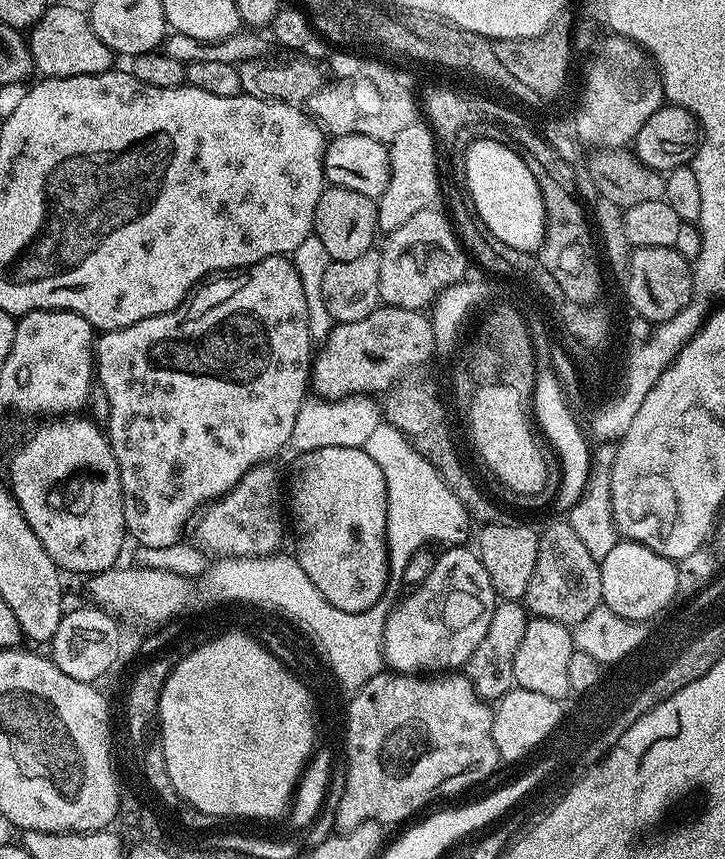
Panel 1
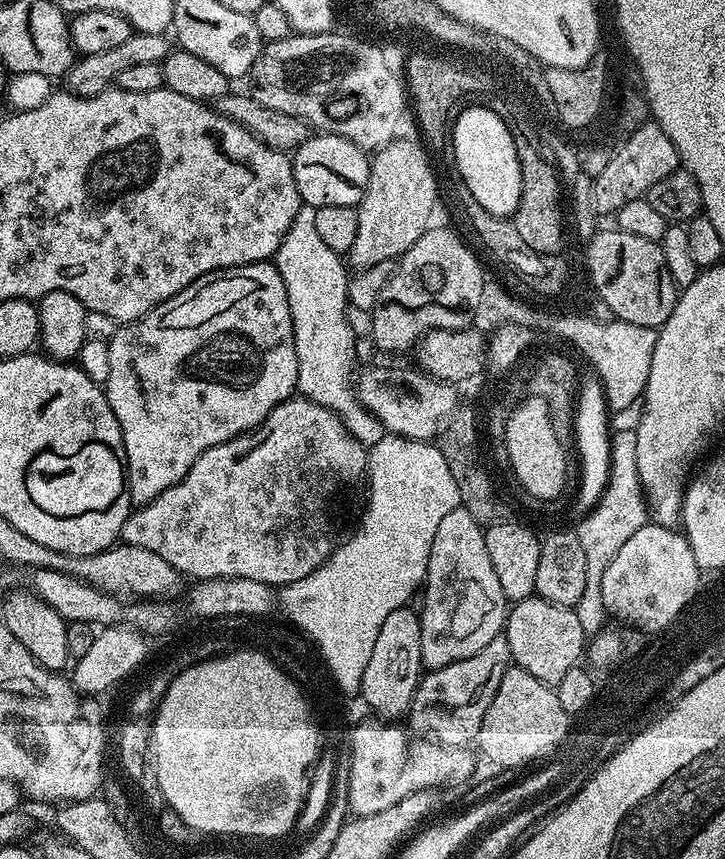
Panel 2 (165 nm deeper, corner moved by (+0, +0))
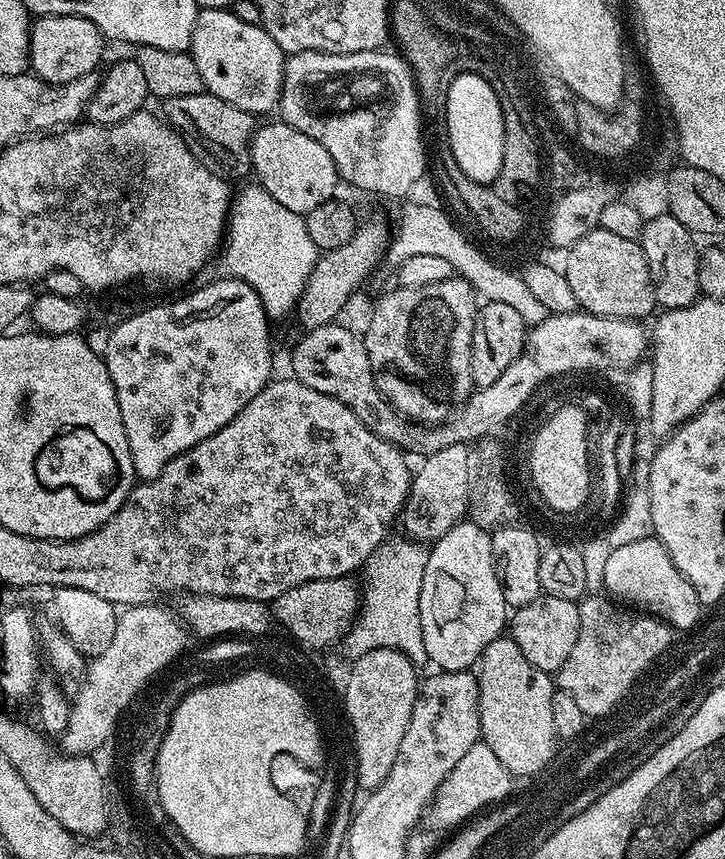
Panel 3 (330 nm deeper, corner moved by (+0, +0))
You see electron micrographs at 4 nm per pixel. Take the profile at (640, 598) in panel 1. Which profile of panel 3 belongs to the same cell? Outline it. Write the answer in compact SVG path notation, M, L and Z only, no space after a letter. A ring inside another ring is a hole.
M655 538L630 542L610 554L606 561L603 591L629 609L664 621L673 630L693 631L702 620L702 605L694 586L690 586L682 570L674 566L662 541Z

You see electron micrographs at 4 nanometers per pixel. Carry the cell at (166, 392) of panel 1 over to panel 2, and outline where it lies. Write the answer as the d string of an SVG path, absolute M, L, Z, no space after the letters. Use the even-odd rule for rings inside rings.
M275 263L242 264L231 269L227 274L216 274L195 286L171 296L167 304L159 304L153 312L145 314L141 320L125 324L115 329L112 341L108 344L108 384L106 391L110 410L114 410L114 418L118 418L118 426L122 430L126 475L128 477L128 493L133 505L149 504L162 490L174 486L194 466L194 462L206 450L218 446L227 440L233 440L251 428L257 428L263 420L281 402L289 399L297 391L298 354L294 350L294 326L290 318L290 302L286 298L286 282L282 282L282 274L278 274Z

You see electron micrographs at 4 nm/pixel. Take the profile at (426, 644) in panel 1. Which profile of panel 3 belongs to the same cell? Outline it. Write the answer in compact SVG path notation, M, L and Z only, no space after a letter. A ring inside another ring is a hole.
M471 522L455 524L442 538L428 548L426 574L422 574L420 595L422 642L426 642L429 661L442 672L467 672L479 661L481 654L505 631L510 620L510 609L502 598L496 567L492 561L492 538L487 528Z

